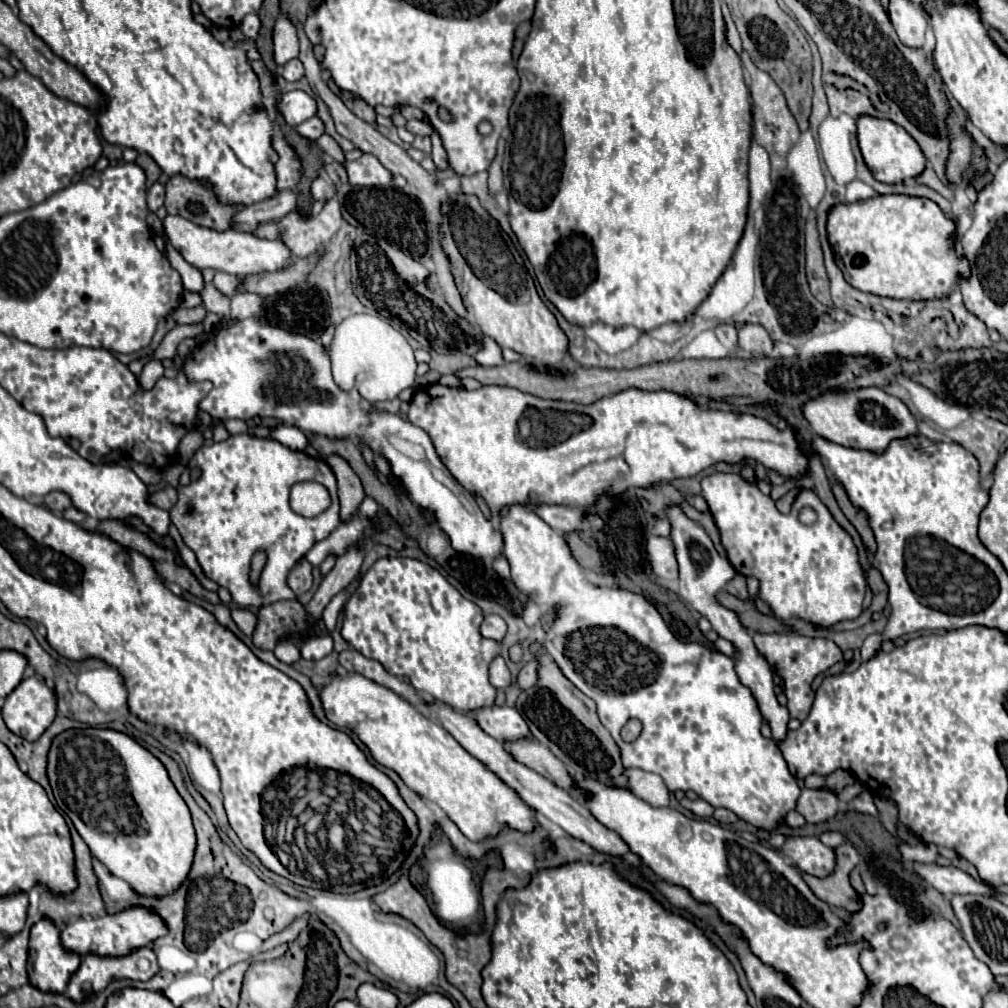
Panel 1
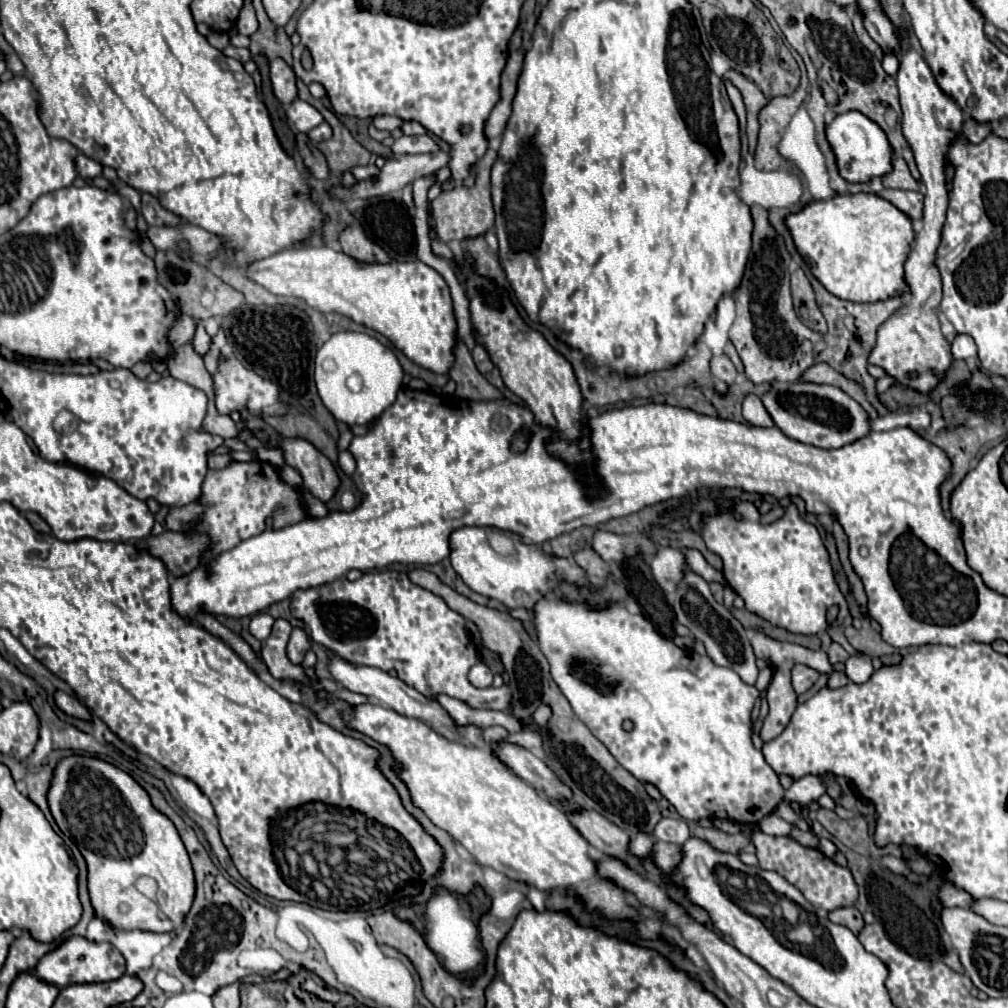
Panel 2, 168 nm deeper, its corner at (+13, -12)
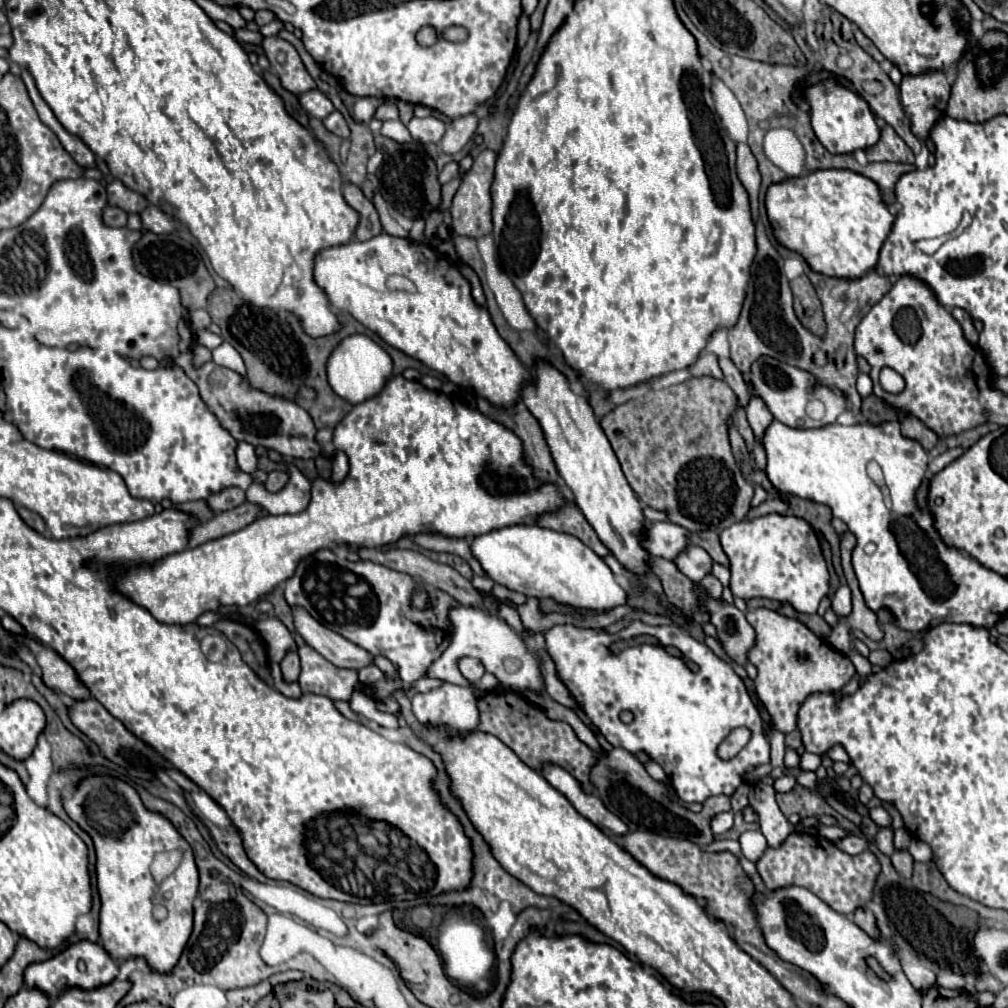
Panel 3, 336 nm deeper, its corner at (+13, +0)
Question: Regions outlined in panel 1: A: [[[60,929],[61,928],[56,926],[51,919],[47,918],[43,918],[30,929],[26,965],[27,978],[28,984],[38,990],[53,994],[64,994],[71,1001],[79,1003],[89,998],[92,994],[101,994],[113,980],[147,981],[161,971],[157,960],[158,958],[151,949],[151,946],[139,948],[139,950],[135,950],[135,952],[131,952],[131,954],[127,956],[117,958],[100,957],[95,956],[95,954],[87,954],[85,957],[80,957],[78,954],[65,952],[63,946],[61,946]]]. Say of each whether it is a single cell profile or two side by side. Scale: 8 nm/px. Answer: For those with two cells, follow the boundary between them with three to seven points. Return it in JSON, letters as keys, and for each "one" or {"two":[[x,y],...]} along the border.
{"A":{"two":[[82,957],[78,968],[70,976],[64,993]]}}

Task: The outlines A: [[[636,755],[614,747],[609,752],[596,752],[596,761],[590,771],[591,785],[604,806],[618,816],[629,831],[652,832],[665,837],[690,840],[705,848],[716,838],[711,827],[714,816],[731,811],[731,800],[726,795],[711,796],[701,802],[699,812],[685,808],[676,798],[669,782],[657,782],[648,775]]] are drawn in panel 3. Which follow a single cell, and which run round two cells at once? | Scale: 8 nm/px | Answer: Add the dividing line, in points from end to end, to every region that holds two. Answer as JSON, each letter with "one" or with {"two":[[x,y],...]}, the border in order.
{"A":"one"}

